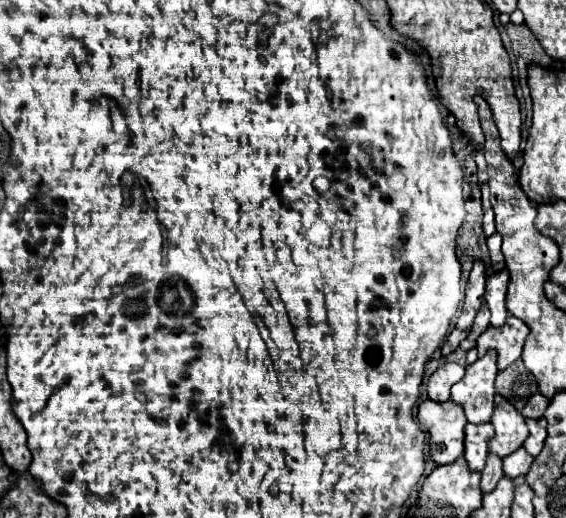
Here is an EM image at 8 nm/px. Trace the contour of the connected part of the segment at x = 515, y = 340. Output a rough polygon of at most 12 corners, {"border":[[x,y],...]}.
{"border":[[516,316],[488,326],[476,342],[478,356],[498,352],[504,370],[520,358],[528,326]]}

